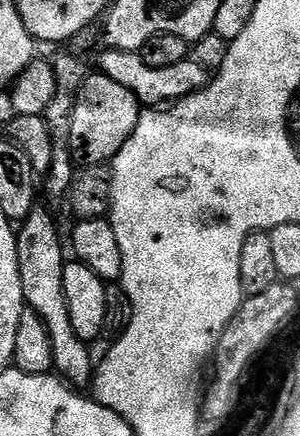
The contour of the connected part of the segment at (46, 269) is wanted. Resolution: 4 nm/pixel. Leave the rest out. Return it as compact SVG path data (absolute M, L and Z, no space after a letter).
M43 205L36 206L35 210L29 213L29 217L23 220L21 226L18 228L17 234L19 237L17 249L19 250L19 260L21 261L23 301L30 310L37 313L37 317L41 317L41 321L45 321L45 325L49 329L49 341L53 341L54 370L68 384L90 384L93 376L96 374L97 363L96 360L91 360L91 351L87 348L90 347L88 340L77 337L77 333L73 329L73 321L69 321L69 305L65 301L65 265L68 260L63 256L63 247L65 251L64 236L63 239L59 236L59 227L55 224L54 217L43 208Z

